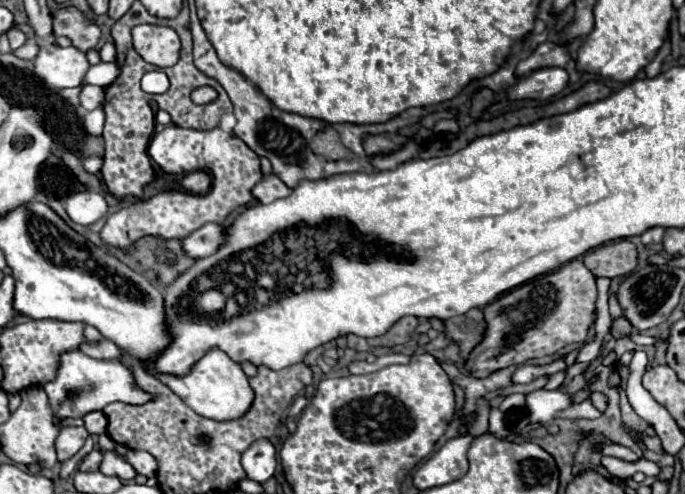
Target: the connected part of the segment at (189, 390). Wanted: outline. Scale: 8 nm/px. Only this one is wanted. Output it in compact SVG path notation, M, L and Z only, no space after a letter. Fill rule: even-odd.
M209 350L185 378L169 376L169 374L157 374L157 378L167 384L177 396L183 398L183 402L193 408L197 414L211 418L211 420L237 420L239 416L245 416L255 400L255 392L251 392L249 378L241 370L239 364L235 364L225 352L221 350Z

